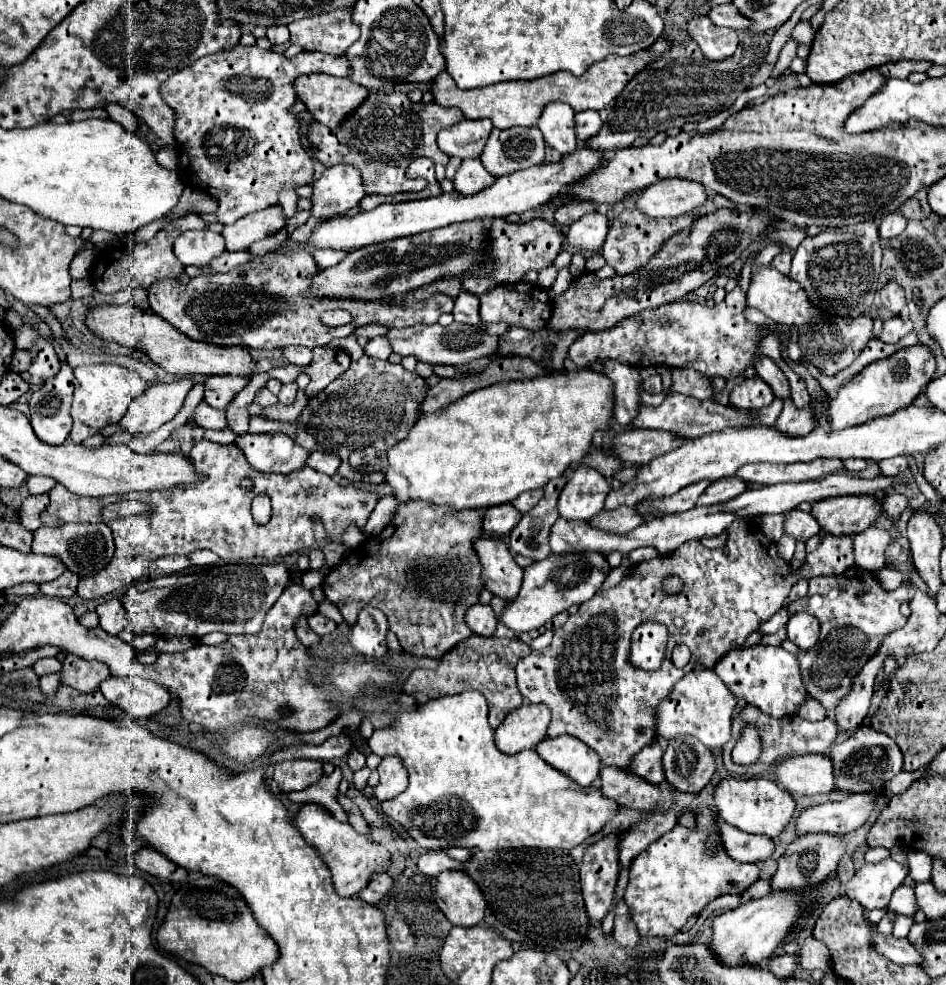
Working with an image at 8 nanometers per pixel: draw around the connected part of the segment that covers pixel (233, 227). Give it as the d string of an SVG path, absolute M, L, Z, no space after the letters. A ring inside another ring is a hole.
M271 206L267 210L257 210L239 218L239 222L223 226L221 236L225 238L227 252L247 250L253 242L263 240L285 226L285 212L281 206Z

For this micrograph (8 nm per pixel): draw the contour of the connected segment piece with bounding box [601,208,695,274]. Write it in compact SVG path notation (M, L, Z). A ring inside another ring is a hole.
M625 208L613 220L601 252L607 260L607 264L613 266L617 274L631 274L631 270L637 270L639 266L645 266L647 258L651 258L651 254L655 254L655 250L659 250L659 246L663 242L667 242L667 238L671 234L691 226L693 220L695 220L695 216L687 216L687 214L677 216L677 218L649 218L647 214L643 214L637 208Z

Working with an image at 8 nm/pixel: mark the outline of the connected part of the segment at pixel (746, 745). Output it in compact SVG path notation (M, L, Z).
M747 724L747 728L741 732L739 740L733 748L733 760L737 764L753 764L759 760L761 754L761 740L759 730L753 724Z

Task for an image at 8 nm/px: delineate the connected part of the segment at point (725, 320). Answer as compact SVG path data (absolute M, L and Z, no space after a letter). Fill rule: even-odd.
M737 284L727 292L723 302L715 304L713 308L689 300L679 300L655 310L643 310L643 314L627 318L627 322L621 322L611 330L581 334L577 342L571 344L569 360L579 368L591 366L593 362L617 360L635 368L693 368L709 378L737 378L749 368L753 354L759 348L761 334L765 332L763 326L747 322L745 298L747 294Z

